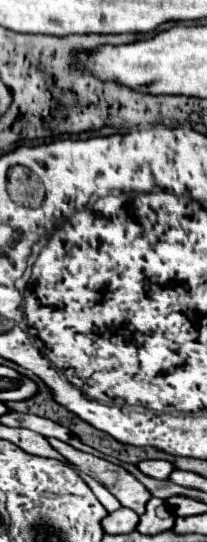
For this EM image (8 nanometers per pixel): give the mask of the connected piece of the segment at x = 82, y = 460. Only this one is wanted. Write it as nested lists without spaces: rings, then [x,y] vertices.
[[[49,440],[49,444],[67,462],[77,466],[81,472],[87,472],[91,478],[99,480],[123,506],[135,510],[139,516],[145,512],[145,504],[149,502],[151,492],[123,466],[117,466],[113,462],[107,462],[107,460],[97,458],[87,452],[81,452],[61,440]]]

